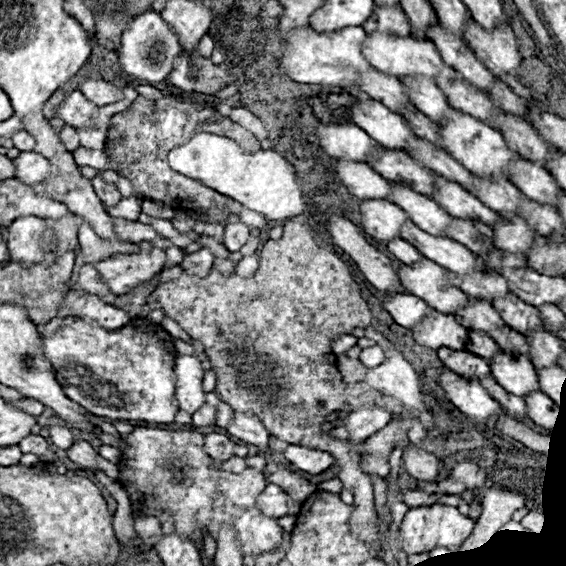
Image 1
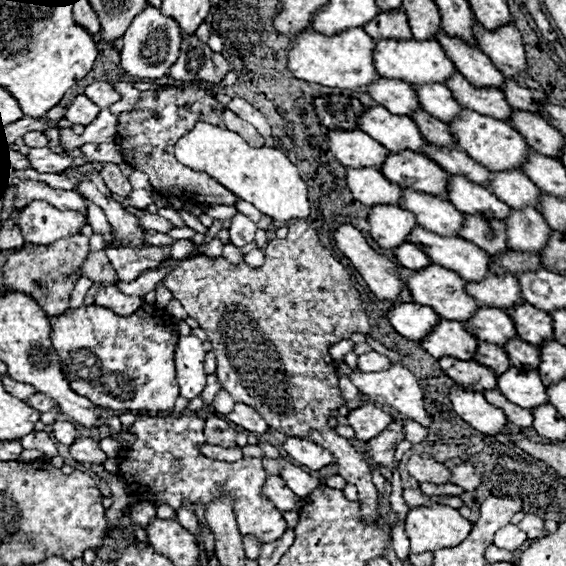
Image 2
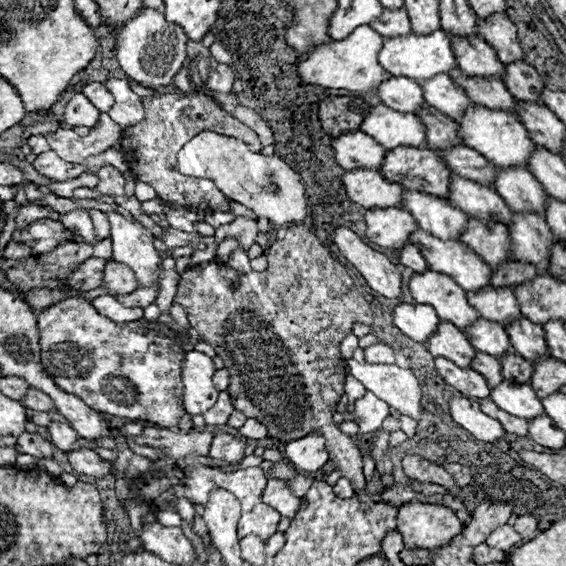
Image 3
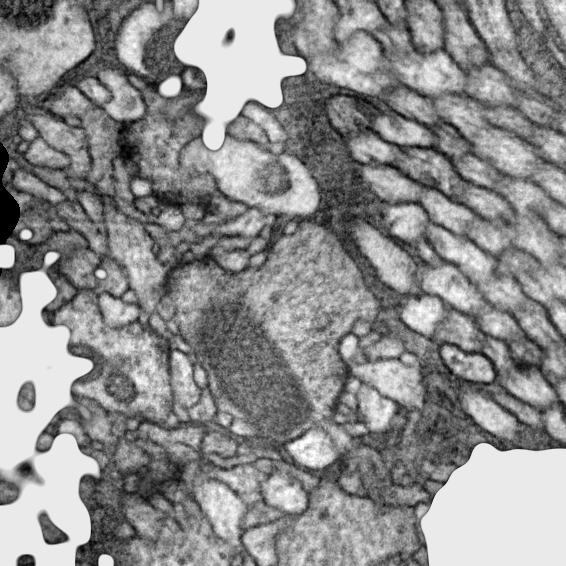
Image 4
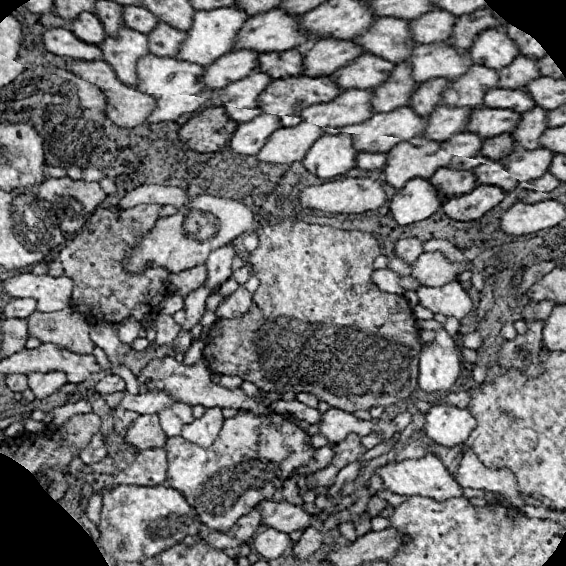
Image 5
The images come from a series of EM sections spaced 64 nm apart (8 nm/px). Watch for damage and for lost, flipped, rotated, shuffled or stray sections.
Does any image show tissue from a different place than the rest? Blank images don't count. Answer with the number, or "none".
none

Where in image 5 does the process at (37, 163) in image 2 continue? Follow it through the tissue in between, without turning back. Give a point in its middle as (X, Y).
(44, 386)

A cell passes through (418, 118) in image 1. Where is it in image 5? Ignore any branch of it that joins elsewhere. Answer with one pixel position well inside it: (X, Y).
(277, 65)

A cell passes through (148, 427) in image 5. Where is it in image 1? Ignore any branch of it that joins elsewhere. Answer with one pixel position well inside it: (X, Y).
(94, 282)

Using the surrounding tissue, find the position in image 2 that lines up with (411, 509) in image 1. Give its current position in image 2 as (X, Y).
(413, 509)

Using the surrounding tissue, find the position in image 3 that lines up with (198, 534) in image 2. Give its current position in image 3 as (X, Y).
(200, 544)

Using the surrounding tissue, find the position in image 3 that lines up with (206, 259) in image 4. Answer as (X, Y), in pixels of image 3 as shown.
(215, 259)

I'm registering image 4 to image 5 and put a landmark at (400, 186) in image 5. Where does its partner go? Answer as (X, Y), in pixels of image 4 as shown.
(433, 296)

